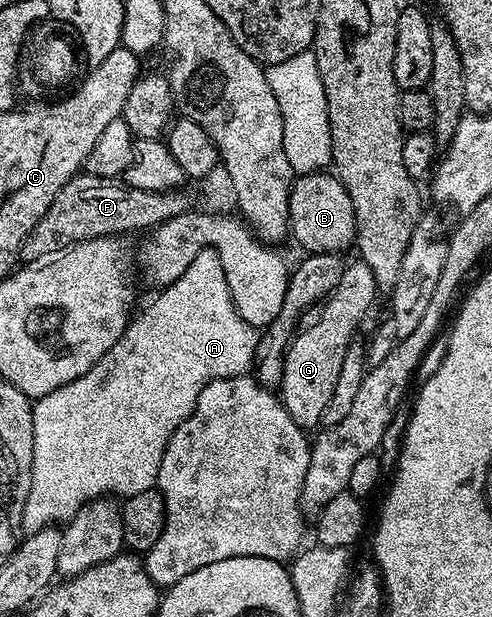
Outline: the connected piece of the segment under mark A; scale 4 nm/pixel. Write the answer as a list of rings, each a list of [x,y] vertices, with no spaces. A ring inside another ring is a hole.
[[[201,247],[184,273],[157,292],[160,293],[129,320],[122,338],[82,378],[50,390],[50,394],[33,403],[32,485],[26,510],[22,510],[21,533],[31,534],[57,522],[67,522],[84,504],[100,497],[127,498],[156,488],[162,454],[166,454],[174,430],[194,410],[198,394],[211,380],[247,376],[253,371],[258,332],[238,314],[222,262],[213,248]]]

